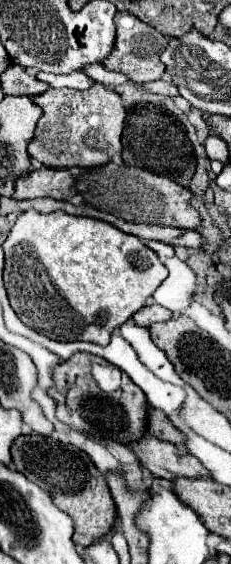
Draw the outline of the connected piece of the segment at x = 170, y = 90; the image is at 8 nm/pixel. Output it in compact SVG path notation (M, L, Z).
M162 79L151 81L151 83L145 83L143 87L145 87L145 89L149 89L149 91L153 91L153 93L162 94L169 97L179 95L179 91L174 84L168 83Z

